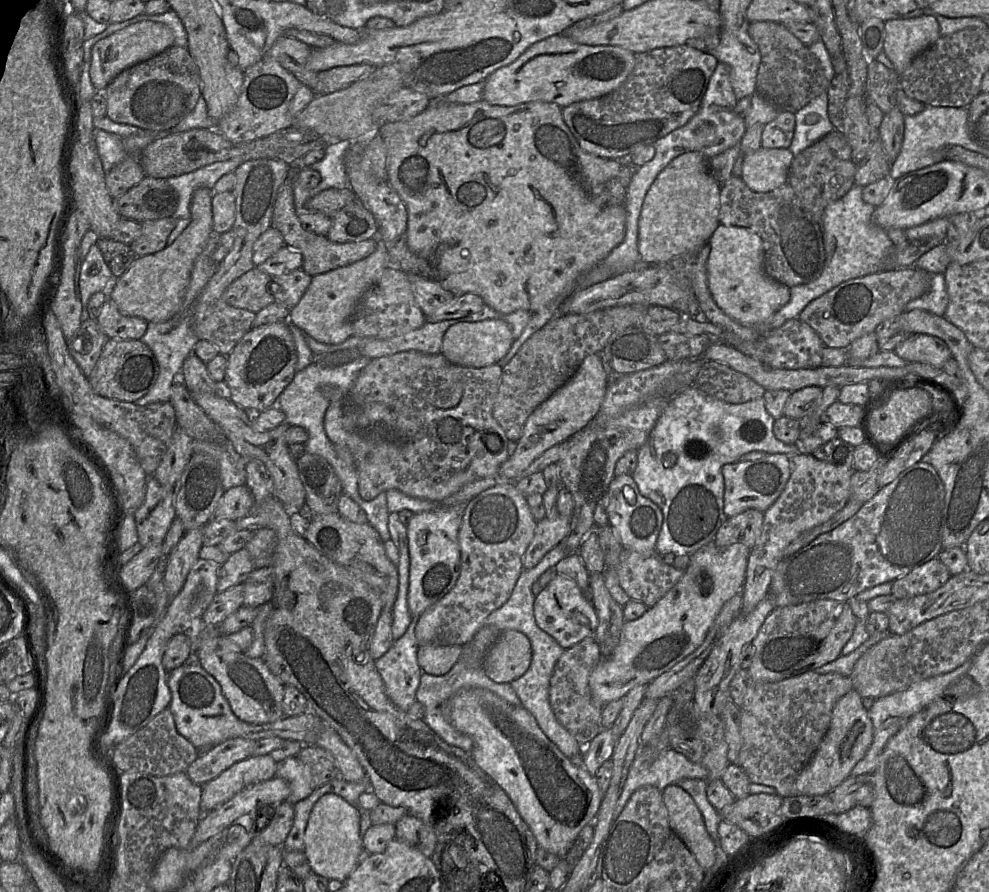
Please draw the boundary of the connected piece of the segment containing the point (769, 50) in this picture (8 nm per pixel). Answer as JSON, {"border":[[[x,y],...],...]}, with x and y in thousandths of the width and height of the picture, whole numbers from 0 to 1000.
{"border":[[[777,24],[760,25],[756,36],[769,61],[764,90],[765,104],[790,123],[799,123],[802,127],[829,105],[836,104],[840,90],[835,87],[827,66],[793,27]]]}

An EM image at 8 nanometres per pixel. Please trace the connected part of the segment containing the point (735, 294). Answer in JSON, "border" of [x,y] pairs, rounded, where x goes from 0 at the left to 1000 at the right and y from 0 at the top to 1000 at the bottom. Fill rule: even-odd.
{"border":[[[727,252],[717,274],[716,324],[726,344],[740,358],[752,365],[770,362],[797,339],[799,323],[772,305],[771,270],[764,261],[746,253]]]}

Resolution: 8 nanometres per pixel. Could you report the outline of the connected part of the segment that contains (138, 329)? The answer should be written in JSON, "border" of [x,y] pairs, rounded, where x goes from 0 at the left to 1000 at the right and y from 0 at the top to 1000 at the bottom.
{"border":[[[110,333],[103,342],[97,360],[111,380],[142,381],[150,367],[150,361],[145,357],[123,353]]]}

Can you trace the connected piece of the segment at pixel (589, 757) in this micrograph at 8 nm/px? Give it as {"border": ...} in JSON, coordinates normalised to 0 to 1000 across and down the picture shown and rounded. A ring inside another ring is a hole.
{"border":[[[617,816],[609,820],[588,841],[588,858],[602,870],[606,860],[620,846],[626,826]]]}

